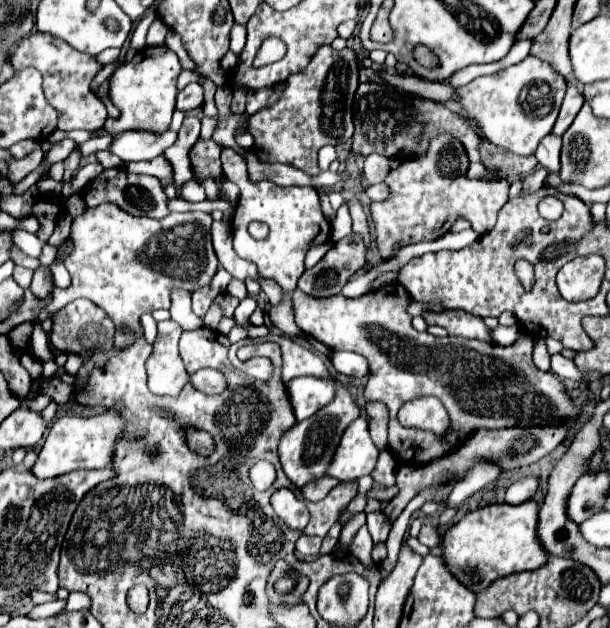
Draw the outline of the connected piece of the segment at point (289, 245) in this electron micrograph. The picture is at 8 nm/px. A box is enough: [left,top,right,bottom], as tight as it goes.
[220,148,330,293]

